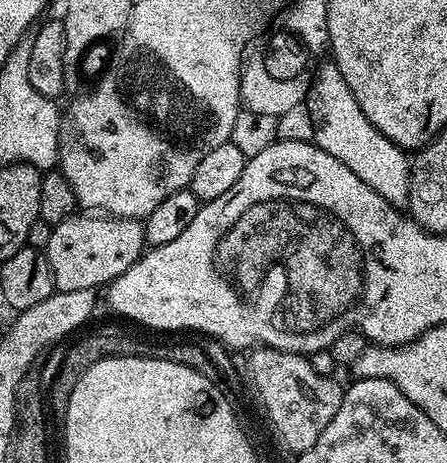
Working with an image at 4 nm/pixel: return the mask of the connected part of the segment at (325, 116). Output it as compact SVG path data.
M326 63L319 67L310 77L310 90L304 102L304 110L310 116L310 125L314 128L313 144L318 145L332 159L340 159L352 175L368 183L376 195L384 195L388 203L399 207L410 200L410 163L407 150L401 149L392 139L388 139L360 111L360 103L356 103L356 95L348 91L348 83L344 83L344 75L340 75L340 67Z

